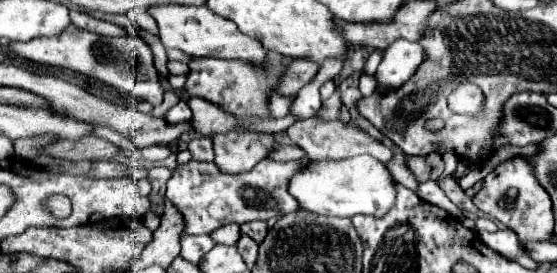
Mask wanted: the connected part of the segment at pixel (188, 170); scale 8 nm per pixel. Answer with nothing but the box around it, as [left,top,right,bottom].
[166,159,310,235]

